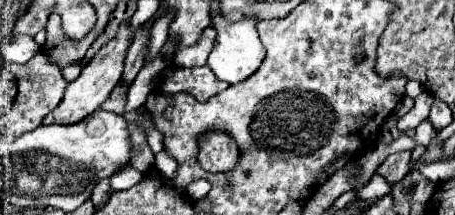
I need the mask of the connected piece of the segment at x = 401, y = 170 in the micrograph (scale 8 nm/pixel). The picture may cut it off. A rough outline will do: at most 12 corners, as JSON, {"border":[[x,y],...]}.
{"border":[[411,151],[389,155],[377,169],[389,183],[401,181],[409,171]]}

